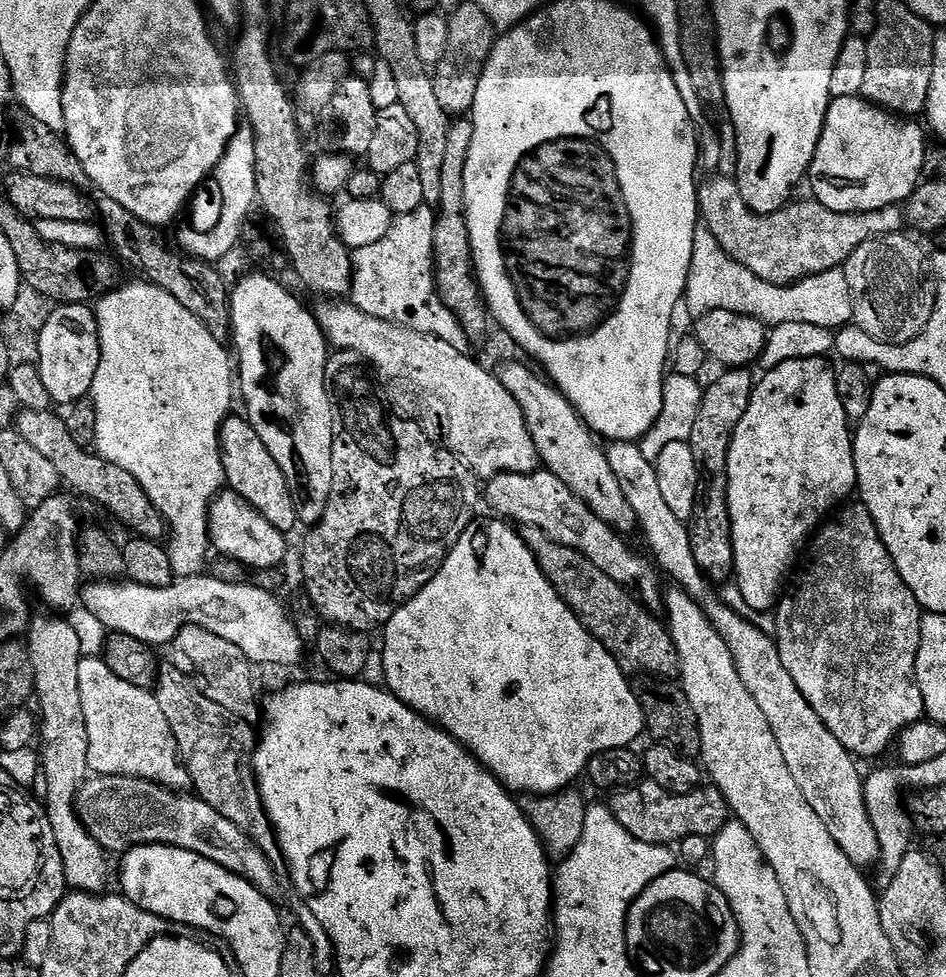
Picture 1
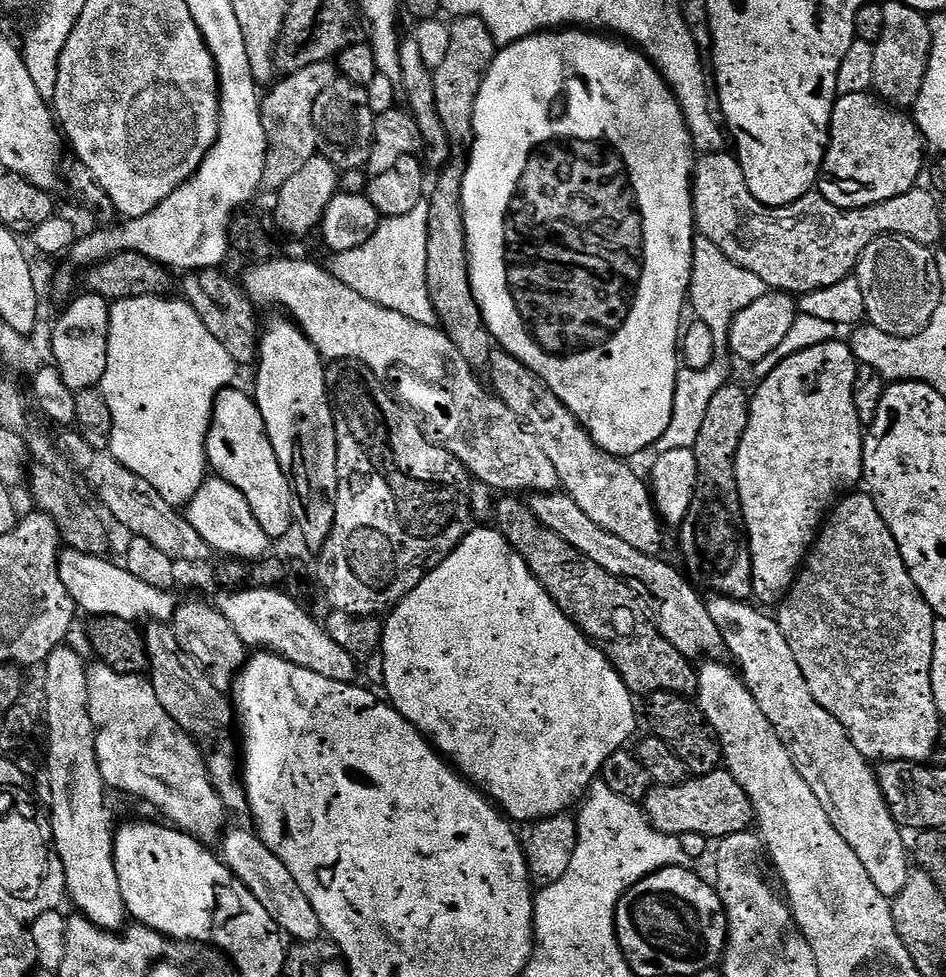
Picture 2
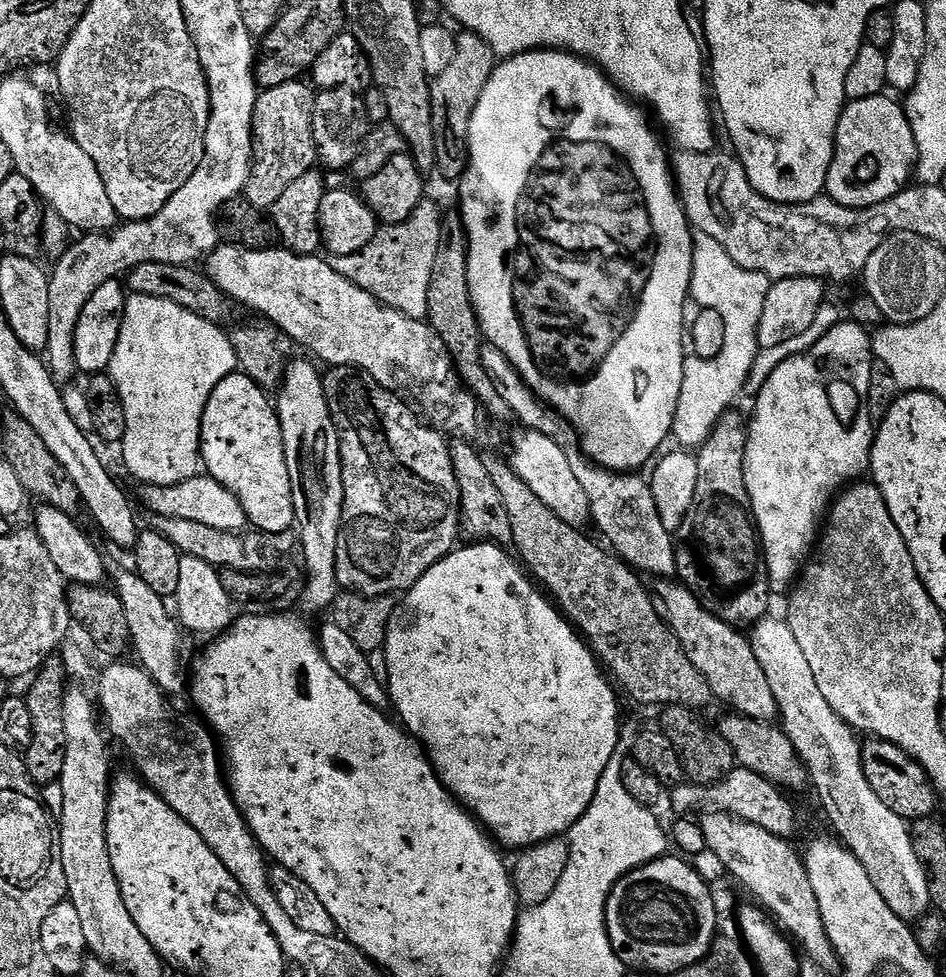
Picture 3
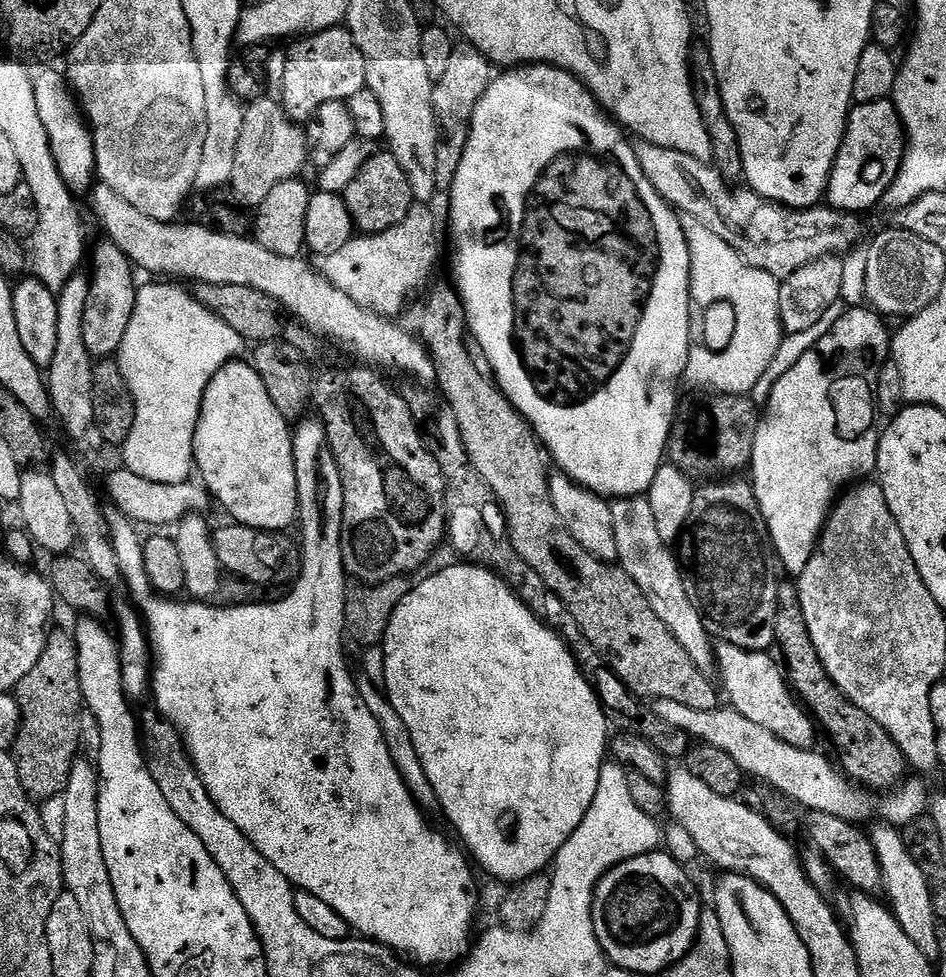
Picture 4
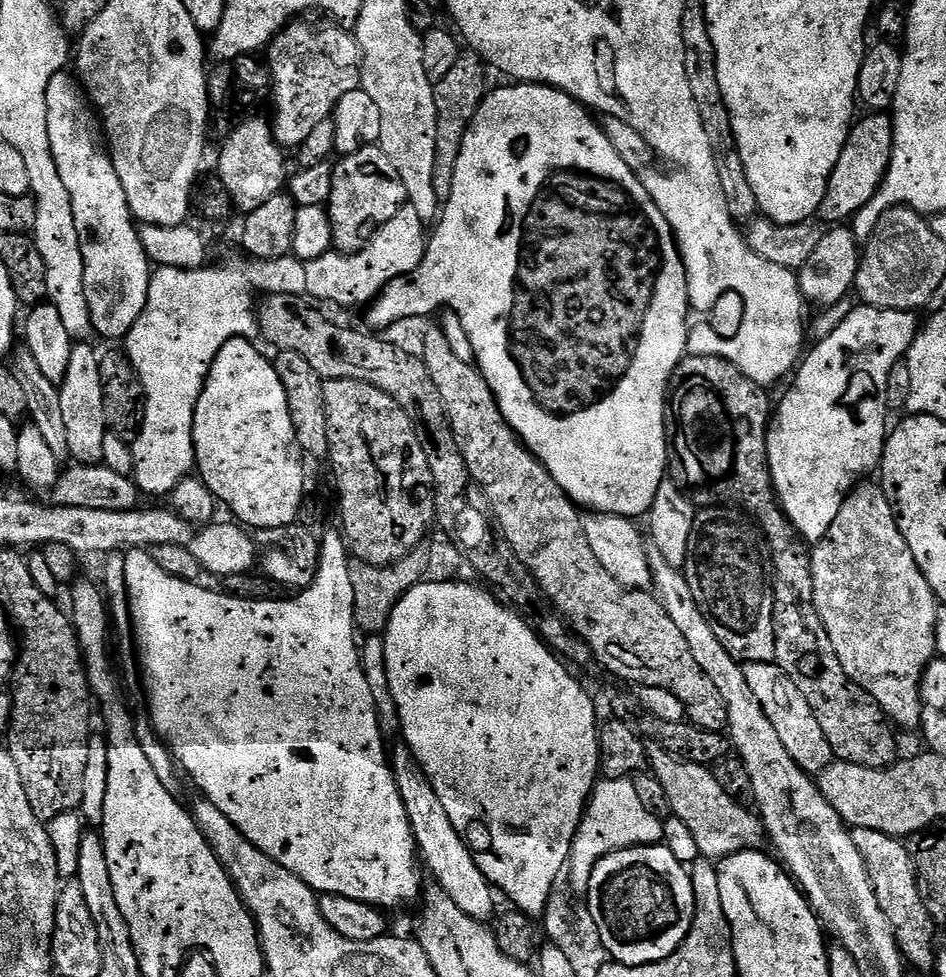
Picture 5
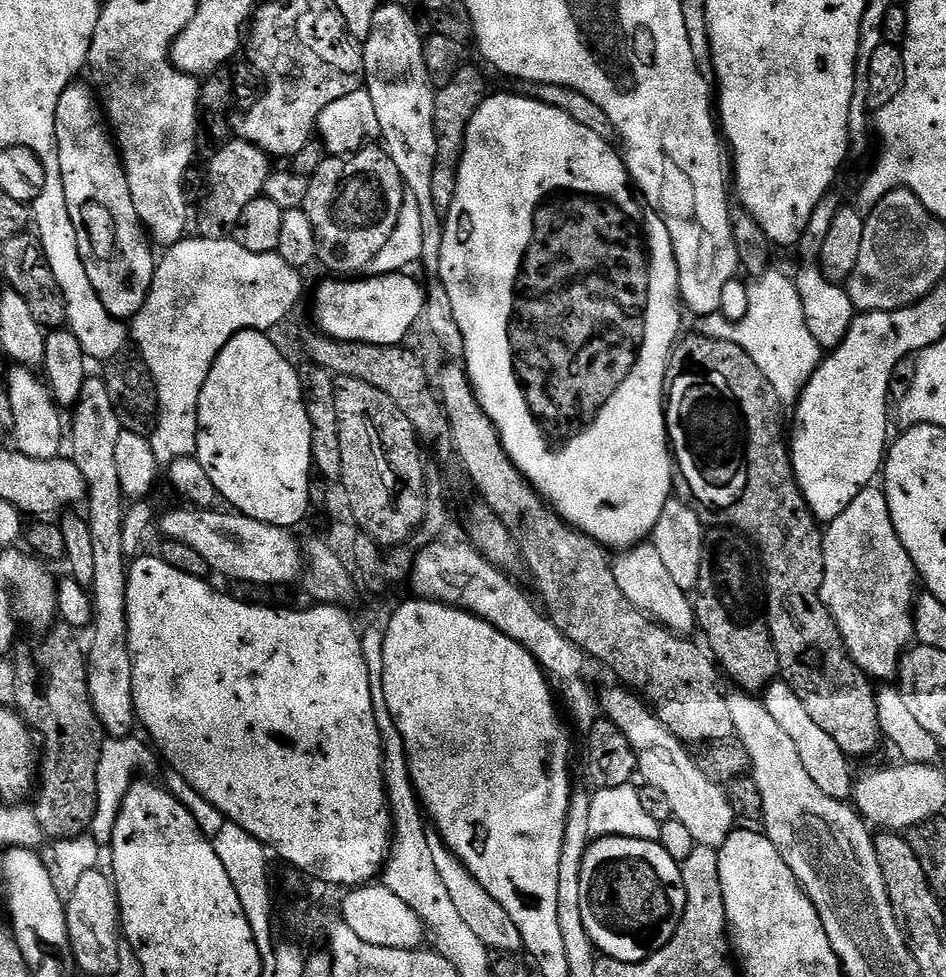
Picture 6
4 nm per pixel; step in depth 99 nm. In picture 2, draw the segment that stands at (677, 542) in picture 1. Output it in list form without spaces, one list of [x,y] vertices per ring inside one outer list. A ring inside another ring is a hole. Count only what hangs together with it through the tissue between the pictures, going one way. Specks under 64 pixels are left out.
[[[712,594],[706,601],[727,653],[736,656],[739,675],[758,706],[762,706],[762,714],[774,726],[778,738],[782,738],[782,746],[786,746],[798,774],[806,778],[806,786],[822,802],[822,810],[826,810],[834,830],[858,854],[858,862],[866,866],[870,882],[878,886],[883,896],[895,898],[910,875],[910,852],[904,849],[905,833],[890,814],[873,765],[850,742],[842,722],[818,706],[810,686],[806,686],[806,678],[802,678],[802,669],[794,659],[790,642],[786,642],[786,634],[782,634],[773,617],[771,620],[766,613],[759,612],[764,610],[751,608],[751,603],[742,600]]]

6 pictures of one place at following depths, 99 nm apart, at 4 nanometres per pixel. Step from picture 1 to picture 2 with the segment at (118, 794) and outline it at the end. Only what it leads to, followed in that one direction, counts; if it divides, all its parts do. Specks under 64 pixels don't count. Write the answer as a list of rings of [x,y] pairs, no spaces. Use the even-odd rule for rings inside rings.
[[[229,827],[222,836],[223,864],[248,887],[250,894],[254,894],[258,902],[262,902],[262,906],[266,906],[270,918],[274,918],[274,922],[285,937],[293,936],[291,939],[296,942],[316,942],[316,939],[321,939],[322,929],[318,922],[318,914],[314,914],[310,898],[302,894],[302,886],[294,882],[294,874],[290,874],[290,870],[282,866],[282,862],[260,841],[255,831],[247,832],[244,828],[231,828]]]

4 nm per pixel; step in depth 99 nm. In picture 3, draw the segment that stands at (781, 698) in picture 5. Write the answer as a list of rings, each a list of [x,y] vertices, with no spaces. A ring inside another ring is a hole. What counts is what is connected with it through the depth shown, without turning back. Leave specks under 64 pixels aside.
[[[668,579],[651,581],[650,595],[656,613],[678,638],[695,668],[710,682],[713,695],[732,704],[731,708],[741,716],[761,722],[773,721],[778,715],[777,702],[758,658],[754,655],[751,641],[737,627],[710,614],[683,584]]]

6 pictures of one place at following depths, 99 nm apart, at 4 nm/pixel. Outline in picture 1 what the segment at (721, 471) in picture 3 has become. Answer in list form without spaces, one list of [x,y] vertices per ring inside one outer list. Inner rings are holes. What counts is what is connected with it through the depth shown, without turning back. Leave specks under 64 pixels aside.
[[[729,368],[721,373],[716,384],[704,388],[698,419],[694,421],[694,430],[687,440],[690,450],[694,450],[694,466],[698,466],[696,505],[691,520],[687,521],[690,546],[694,546],[697,566],[712,582],[727,581],[736,566],[728,505],[728,451],[734,430],[738,430],[738,422],[742,422],[746,406],[750,406],[754,387],[754,376],[748,368]]]

